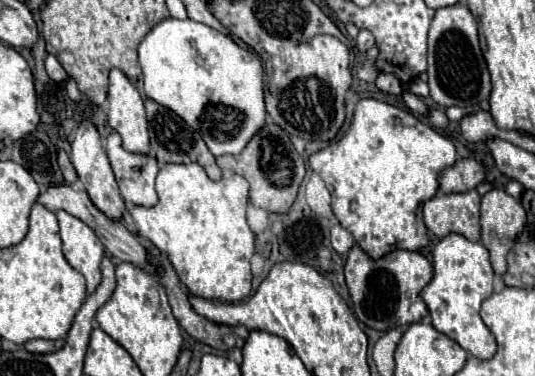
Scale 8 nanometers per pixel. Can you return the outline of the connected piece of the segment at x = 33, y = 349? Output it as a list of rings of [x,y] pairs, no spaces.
[[[33,339],[29,343],[23,345],[29,353],[53,353],[57,349],[57,345],[53,341],[45,341],[45,339]]]

